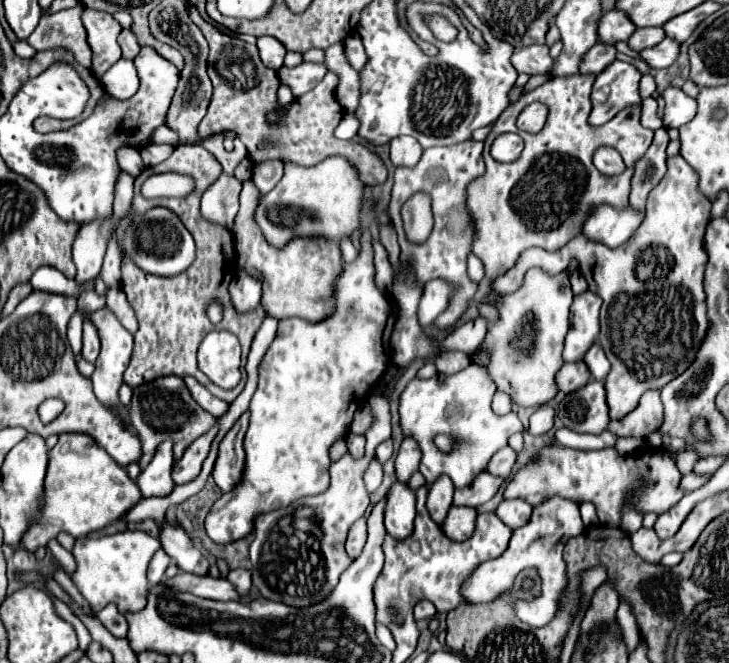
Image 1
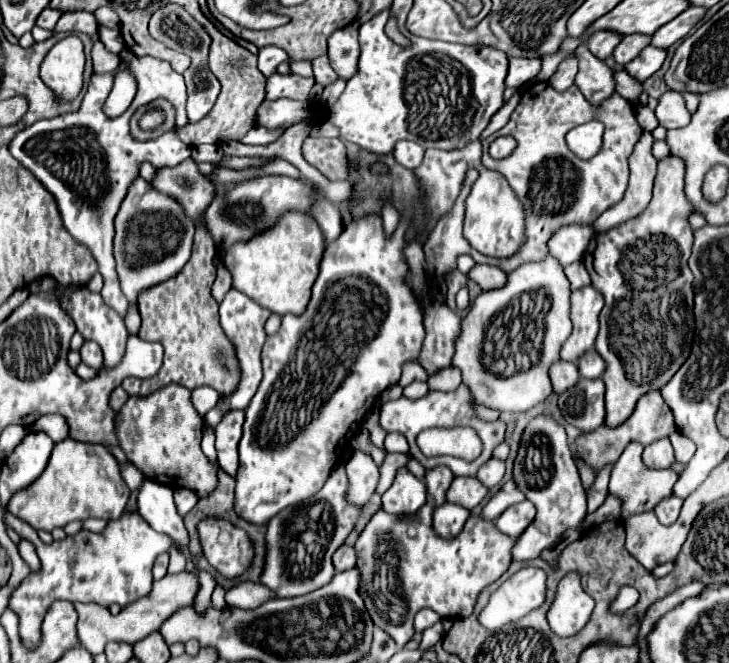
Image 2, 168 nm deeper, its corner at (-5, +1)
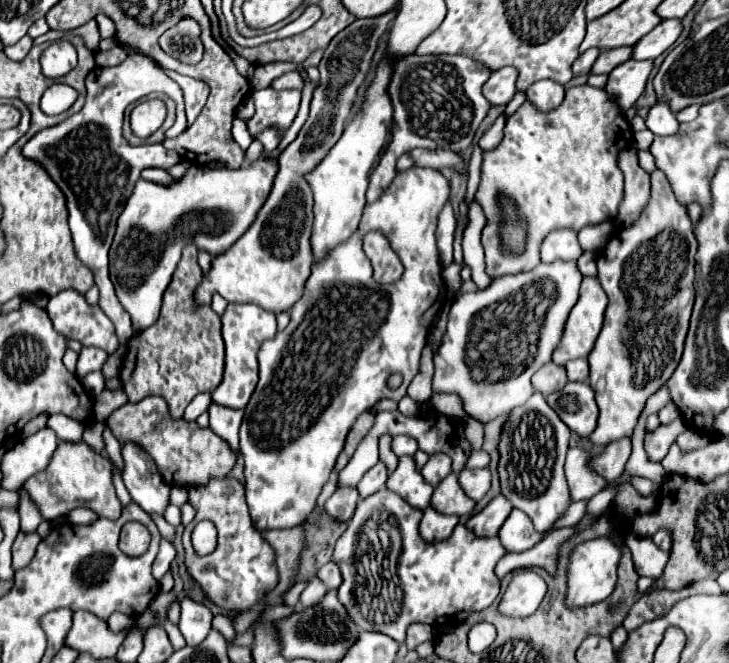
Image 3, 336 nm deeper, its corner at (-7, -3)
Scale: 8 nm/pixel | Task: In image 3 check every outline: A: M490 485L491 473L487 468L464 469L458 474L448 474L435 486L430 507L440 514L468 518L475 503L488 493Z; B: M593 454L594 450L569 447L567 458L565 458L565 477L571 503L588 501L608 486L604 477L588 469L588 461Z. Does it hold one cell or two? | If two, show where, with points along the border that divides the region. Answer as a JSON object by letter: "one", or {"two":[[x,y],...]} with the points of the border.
{"A":{"two":[[457,474],[457,482],[461,490],[474,503]]},"B":"one"}

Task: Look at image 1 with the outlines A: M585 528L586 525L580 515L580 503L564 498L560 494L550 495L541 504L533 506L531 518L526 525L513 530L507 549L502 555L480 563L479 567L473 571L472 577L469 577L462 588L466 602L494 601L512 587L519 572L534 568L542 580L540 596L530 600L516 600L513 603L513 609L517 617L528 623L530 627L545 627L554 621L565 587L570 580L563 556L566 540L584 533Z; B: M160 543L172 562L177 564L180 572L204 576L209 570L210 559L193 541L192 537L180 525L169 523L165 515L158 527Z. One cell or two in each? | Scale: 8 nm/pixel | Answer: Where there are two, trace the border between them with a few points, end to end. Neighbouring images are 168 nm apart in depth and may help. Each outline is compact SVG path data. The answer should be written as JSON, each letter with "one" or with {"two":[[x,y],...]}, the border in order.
{"A":"one","B":"one"}

